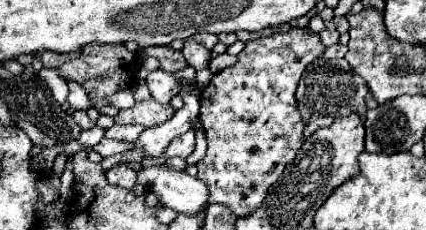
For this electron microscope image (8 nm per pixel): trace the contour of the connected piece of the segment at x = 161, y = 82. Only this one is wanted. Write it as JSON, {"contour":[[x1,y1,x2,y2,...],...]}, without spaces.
{"contour":[[157,69,157,71,147,75,147,87,151,91,151,97,161,105,169,103,181,89,179,81,171,73,167,73,163,69]]}

